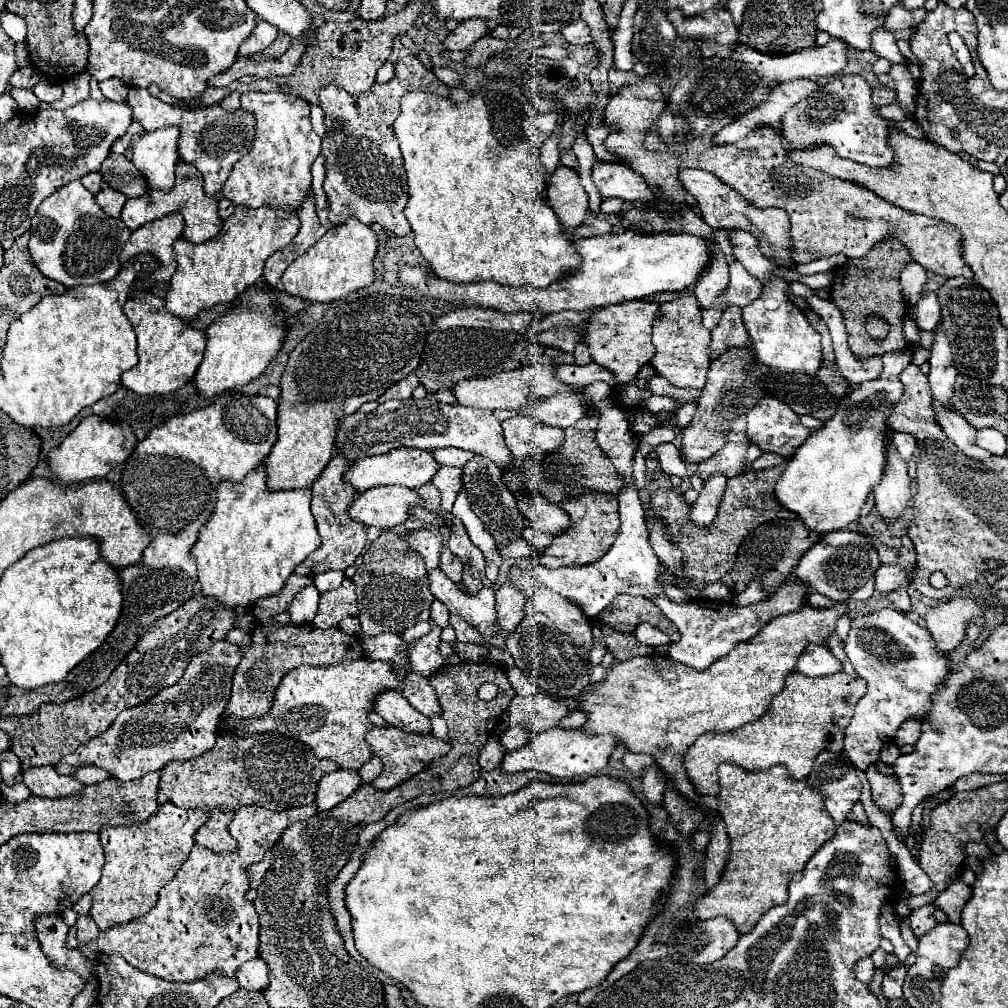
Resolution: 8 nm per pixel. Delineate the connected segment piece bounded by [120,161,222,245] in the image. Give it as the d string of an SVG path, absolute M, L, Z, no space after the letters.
M180 161L176 165L176 183L174 183L170 193L148 193L144 197L128 199L124 209L122 209L120 219L126 223L128 229L136 231L144 223L160 219L160 217L170 215L170 213L180 213L184 217L182 239L192 241L194 245L210 241L222 229L222 219L218 217L218 199L216 197L206 197L202 193L202 175L190 163L184 163L184 161Z

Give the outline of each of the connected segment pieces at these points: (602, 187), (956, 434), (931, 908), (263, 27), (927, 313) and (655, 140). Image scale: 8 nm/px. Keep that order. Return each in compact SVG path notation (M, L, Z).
M600 161L592 167L592 181L602 197L650 201L650 189L636 173L618 161Z
M934 401L934 409L936 409L936 421L940 421L942 431L964 455L978 461L988 461L992 457L988 451L976 445L976 429L960 413L942 409L942 405L938 405L936 401Z
M924 905L924 907L920 907L918 911L912 911L912 917L910 917L910 927L912 927L912 931L916 933L916 937L920 937L920 935L924 935L926 931L930 931L932 927L936 927L936 917L934 917L934 913L936 913L936 905Z
M260 21L256 25L256 29L252 31L252 35L240 45L238 57L242 57L242 55L252 57L256 51L264 51L276 39L276 35L278 35L278 27L274 27L274 25L266 23L266 21Z
M932 291L922 293L918 303L914 305L914 315L916 315L918 329L932 331L940 321L940 305L936 301L936 293L932 293Z
M654 123L648 131L646 131L646 135L644 135L644 143L642 143L648 151L662 151L664 147L666 147L666 141L660 137L660 133L658 133L658 125Z

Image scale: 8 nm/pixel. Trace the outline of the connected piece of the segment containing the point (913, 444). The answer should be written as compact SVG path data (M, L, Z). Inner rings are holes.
M892 433L892 443L894 443L894 447L898 449L900 457L902 457L906 463L910 463L910 459L912 459L916 447L918 447L916 437L910 435L910 433Z

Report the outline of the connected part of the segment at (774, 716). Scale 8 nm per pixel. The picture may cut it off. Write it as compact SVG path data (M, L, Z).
M844 671L818 679L792 673L786 677L782 693L776 695L770 709L758 721L726 735L706 733L698 737L682 759L686 773L702 795L716 795L716 769L720 763L734 763L746 771L768 771L774 765L786 765L788 775L794 781L802 781L808 777L820 751L840 753L844 749L844 729L862 693L866 693L866 683L852 679Z

